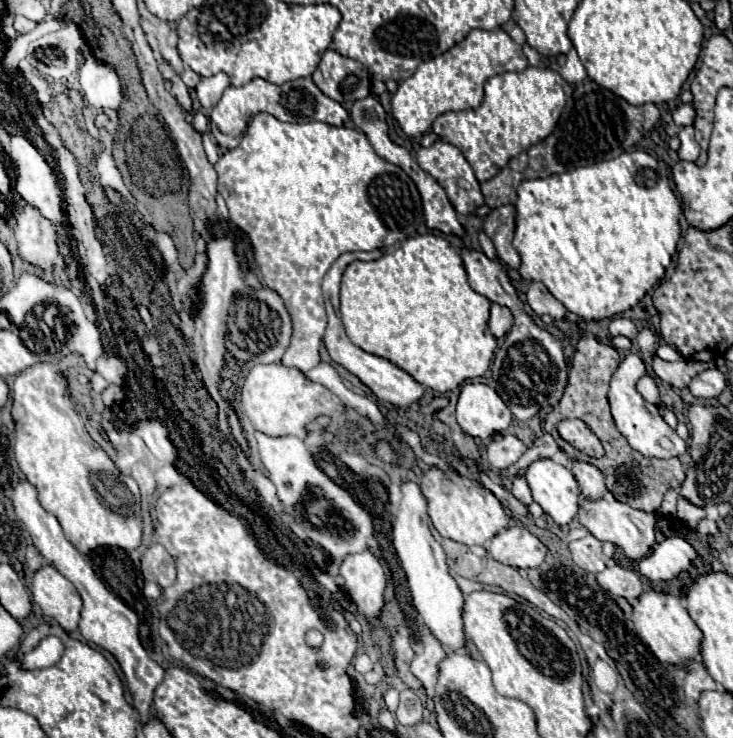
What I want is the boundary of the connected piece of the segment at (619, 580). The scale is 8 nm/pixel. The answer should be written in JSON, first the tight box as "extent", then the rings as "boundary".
{"extent":[597,565,645,603],"boundary":[[[619,565],[607,567],[603,573],[597,575],[597,581],[601,583],[601,587],[605,591],[621,595],[629,603],[635,603],[641,597],[641,593],[645,591],[641,577],[637,573],[633,573],[633,571],[629,571],[629,569],[619,567]]]}

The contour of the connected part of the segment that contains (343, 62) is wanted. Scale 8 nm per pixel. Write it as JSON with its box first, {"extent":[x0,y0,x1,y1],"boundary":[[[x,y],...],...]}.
{"extent":[313,49,371,105],"boundary":[[[327,49],[321,57],[317,71],[313,73],[317,87],[337,99],[341,105],[363,99],[371,93],[369,71],[355,59],[347,59],[333,49]]]}

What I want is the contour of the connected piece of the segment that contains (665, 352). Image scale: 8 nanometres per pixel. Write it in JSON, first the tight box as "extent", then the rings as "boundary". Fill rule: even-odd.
{"extent":[656,343,682,362],"boundary":[[[662,343],[657,351],[656,354],[663,360],[665,361],[670,361],[670,362],[674,362],[677,360],[682,359],[682,355],[680,355],[680,353],[675,350],[674,347],[666,344],[666,343]]]}

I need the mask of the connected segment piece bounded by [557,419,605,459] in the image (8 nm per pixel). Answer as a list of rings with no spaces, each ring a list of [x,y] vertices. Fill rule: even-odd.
[[[565,419],[557,425],[557,431],[577,451],[581,451],[589,457],[597,457],[597,459],[605,455],[605,449],[601,447],[601,441],[593,435],[593,431],[581,419]]]

